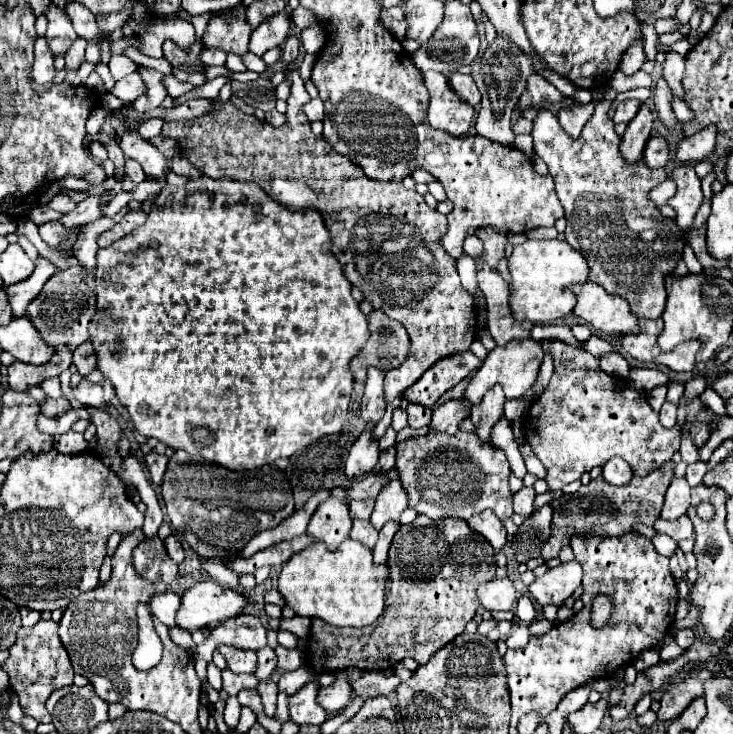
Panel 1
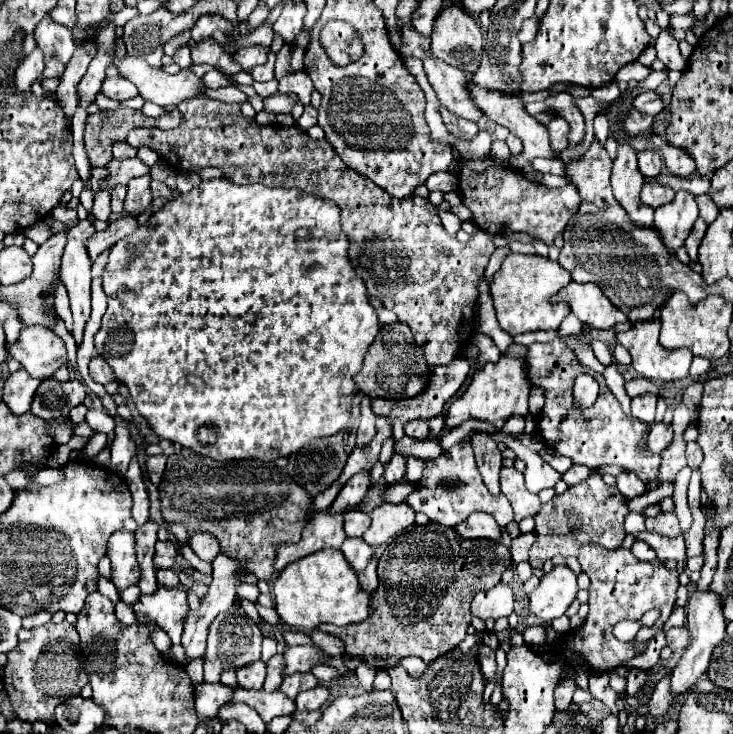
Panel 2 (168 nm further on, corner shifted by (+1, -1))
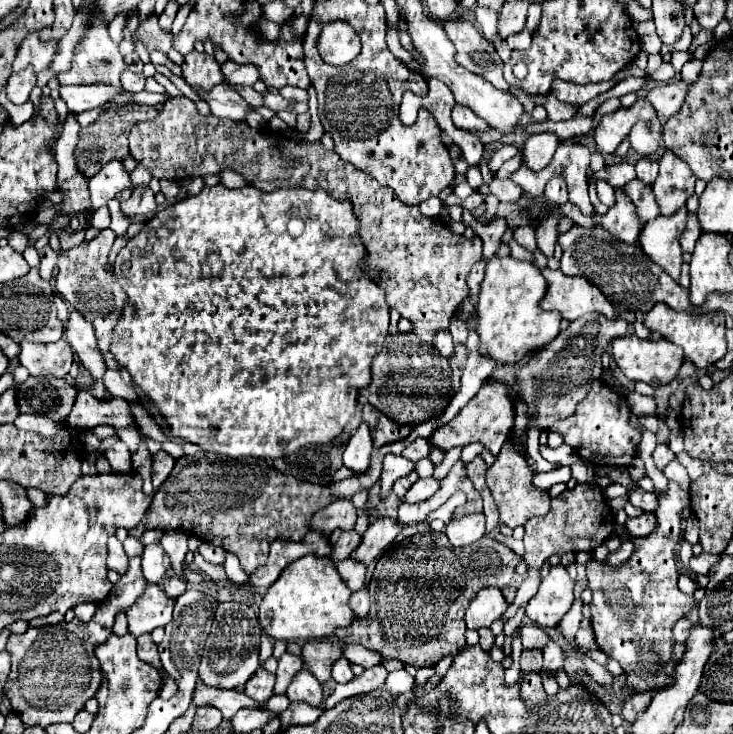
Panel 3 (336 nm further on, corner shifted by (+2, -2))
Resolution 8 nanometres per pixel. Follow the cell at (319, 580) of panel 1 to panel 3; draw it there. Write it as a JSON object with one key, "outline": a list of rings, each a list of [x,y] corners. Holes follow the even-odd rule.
{"outline":[[[303,557],[287,565],[281,577],[267,589],[259,607],[259,625],[265,635],[283,641],[311,641],[329,637],[339,627],[347,627],[353,621],[349,607],[351,591],[343,585],[335,563],[327,557]]]}

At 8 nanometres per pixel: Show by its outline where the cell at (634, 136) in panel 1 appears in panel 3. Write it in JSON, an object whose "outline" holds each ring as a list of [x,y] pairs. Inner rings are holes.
{"outline":[[[615,189],[615,195],[617,195],[617,205],[611,207],[603,217],[595,215],[595,219],[603,225],[605,231],[611,233],[611,237],[633,245],[637,243],[643,225],[635,221],[635,209],[631,209],[631,201],[623,197],[623,189]]]}

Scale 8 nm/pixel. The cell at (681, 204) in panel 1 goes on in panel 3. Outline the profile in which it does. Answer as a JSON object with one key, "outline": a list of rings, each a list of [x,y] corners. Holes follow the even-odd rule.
{"outline":[[[683,207],[679,213],[675,213],[675,217],[657,217],[655,221],[649,221],[639,235],[639,245],[643,253],[675,281],[679,281],[681,275],[683,259],[679,237],[685,229],[685,223],[687,209]]]}

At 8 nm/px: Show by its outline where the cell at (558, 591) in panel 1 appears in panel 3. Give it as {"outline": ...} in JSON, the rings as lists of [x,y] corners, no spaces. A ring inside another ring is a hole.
{"outline":[[[553,565],[549,575],[541,579],[541,585],[539,585],[539,591],[529,599],[529,603],[525,605],[527,609],[527,617],[541,625],[541,627],[555,627],[559,625],[559,621],[563,619],[563,615],[571,609],[571,603],[573,603],[573,579],[569,577],[569,573],[565,571],[563,565]]]}

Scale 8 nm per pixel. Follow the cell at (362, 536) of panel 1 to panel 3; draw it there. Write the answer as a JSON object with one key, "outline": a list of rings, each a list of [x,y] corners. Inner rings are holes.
{"outline":[[[347,559],[339,561],[339,565],[335,567],[351,591],[359,591],[365,585],[365,565],[359,565],[359,561]]]}

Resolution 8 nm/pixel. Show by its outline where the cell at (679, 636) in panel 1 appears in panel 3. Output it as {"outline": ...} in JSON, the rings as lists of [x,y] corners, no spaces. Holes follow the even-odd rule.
{"outline":[[[679,619],[679,621],[675,623],[675,627],[673,627],[673,637],[675,637],[675,641],[677,641],[677,643],[687,641],[691,629],[693,629],[693,623],[691,623],[689,619]]]}

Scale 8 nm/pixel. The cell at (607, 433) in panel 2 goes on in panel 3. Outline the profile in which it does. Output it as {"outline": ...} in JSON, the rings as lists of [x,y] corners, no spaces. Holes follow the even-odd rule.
{"outline":[[[595,381],[591,391],[587,393],[587,399],[579,405],[577,413],[563,421],[557,421],[551,427],[551,431],[559,433],[565,439],[565,443],[571,445],[579,453],[579,457],[583,461],[589,461],[593,467],[629,467],[633,463],[637,445],[641,443],[641,433],[627,423],[629,415],[631,409],[627,405],[627,399],[609,385]]]}

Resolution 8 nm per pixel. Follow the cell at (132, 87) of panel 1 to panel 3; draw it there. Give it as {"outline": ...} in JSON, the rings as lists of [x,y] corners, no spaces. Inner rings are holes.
{"outline":[[[67,85],[59,89],[61,99],[67,103],[69,113],[79,115],[87,109],[95,109],[105,105],[123,89],[111,89],[107,85]]]}

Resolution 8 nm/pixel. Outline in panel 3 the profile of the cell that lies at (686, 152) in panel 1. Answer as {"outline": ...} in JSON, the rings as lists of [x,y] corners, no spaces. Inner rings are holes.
{"outline":[[[665,149],[659,161],[659,177],[653,183],[653,193],[657,197],[661,215],[669,217],[677,213],[687,197],[693,195],[697,177],[689,169],[689,165],[671,149]]]}

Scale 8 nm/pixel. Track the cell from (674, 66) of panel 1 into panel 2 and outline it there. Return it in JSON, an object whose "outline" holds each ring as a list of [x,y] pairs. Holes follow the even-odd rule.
{"outline":[[[662,32],[656,38],[654,48],[658,52],[658,60],[662,60],[668,66],[668,70],[680,70],[682,72],[686,68],[686,60],[680,54],[678,40],[674,36],[670,36],[668,32]]]}

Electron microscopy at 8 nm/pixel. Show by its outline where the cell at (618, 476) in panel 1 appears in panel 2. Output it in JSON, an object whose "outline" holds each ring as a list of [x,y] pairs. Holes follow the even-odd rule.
{"outline":[[[622,472],[616,476],[616,488],[626,496],[626,498],[634,498],[646,492],[646,484],[632,472]]]}

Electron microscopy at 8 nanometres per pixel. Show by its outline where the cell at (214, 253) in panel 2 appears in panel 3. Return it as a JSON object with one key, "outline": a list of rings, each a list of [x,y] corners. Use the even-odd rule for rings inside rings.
{"outline":[[[215,185],[203,187],[199,195],[157,211],[157,215],[127,241],[113,263],[115,277],[127,291],[129,303],[123,309],[119,325],[115,327],[111,353],[131,373],[135,385],[149,399],[149,403],[155,405],[167,419],[171,435],[191,441],[205,451],[227,457],[277,459],[289,457],[303,445],[325,445],[343,431],[355,413],[359,389],[371,383],[371,361],[381,351],[389,333],[389,305],[385,301],[385,291],[375,281],[377,277],[383,277],[383,271],[367,269],[367,251],[357,229],[359,221],[353,213],[351,201],[333,199],[323,189],[279,189],[265,193],[253,185],[245,185],[241,189]]]}

